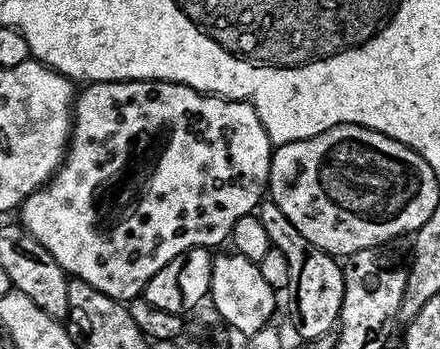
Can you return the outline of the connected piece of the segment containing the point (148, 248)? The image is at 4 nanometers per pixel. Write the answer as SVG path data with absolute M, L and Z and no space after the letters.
M114 80L113 82L97 82L87 84L78 89L73 105L71 121L71 143L67 146L67 155L54 176L43 187L38 188L18 209L17 216L23 227L57 258L57 262L68 277L81 279L89 283L109 298L122 302L130 302L143 295L143 288L165 266L165 262L173 262L177 254L190 248L214 249L230 237L237 218L252 215L258 209L260 200L268 191L267 179L271 169L273 145L261 118L257 118L257 110L245 100L228 100L225 96L216 96L198 92L184 84L165 82L164 80Z

